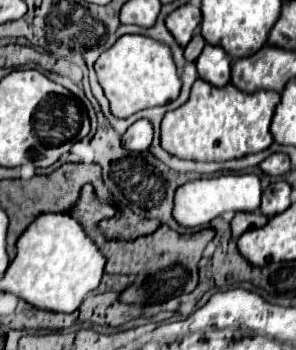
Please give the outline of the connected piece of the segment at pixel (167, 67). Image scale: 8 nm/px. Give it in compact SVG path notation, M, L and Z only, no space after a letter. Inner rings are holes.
M123 35L117 39L117 43L95 61L95 73L105 97L109 99L111 113L121 119L147 107L165 105L177 99L181 91L181 79L169 47L143 35Z

